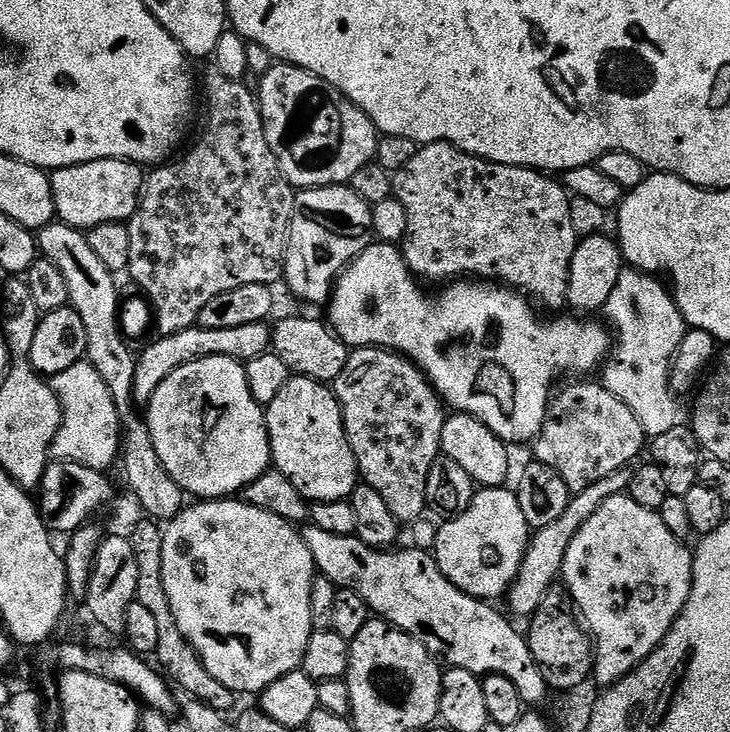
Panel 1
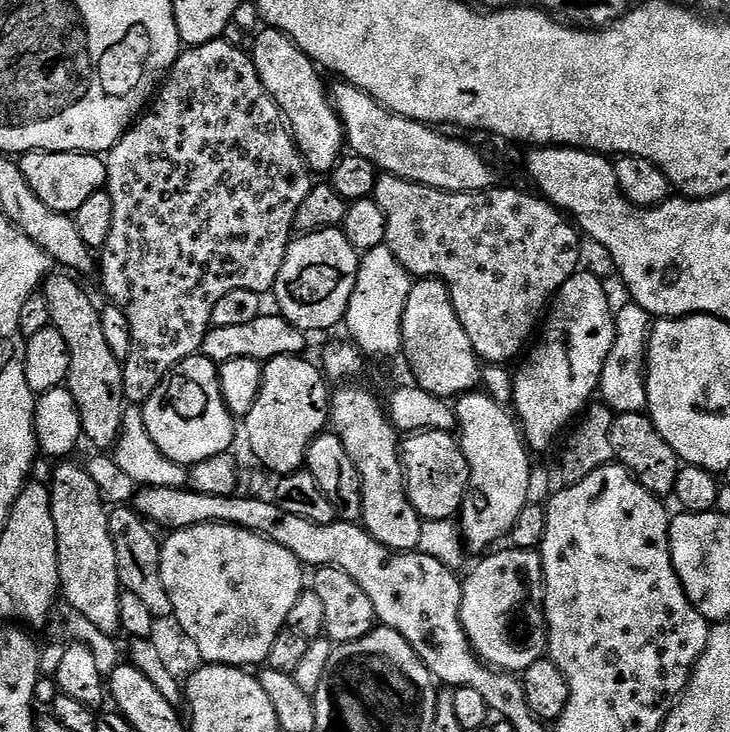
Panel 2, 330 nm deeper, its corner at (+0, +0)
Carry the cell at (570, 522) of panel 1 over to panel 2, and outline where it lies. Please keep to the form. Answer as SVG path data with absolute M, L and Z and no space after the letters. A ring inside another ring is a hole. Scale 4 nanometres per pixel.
M511 546L505 548L505 552L493 551L488 554L493 556L485 555L485 560L469 574L468 581L463 581L460 621L472 649L485 664L501 672L522 674L534 662L542 659L548 647L548 625L544 619L544 571L539 551Z

